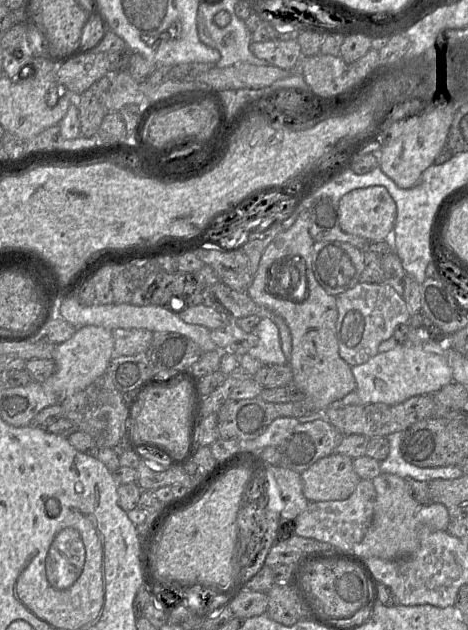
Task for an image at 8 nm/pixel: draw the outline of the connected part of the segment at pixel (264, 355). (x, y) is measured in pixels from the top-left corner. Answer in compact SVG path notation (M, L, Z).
M262 317L254 333L258 335L259 342L257 346L248 351L250 356L261 361L263 365L287 364L287 358L281 347L279 329L270 318Z

